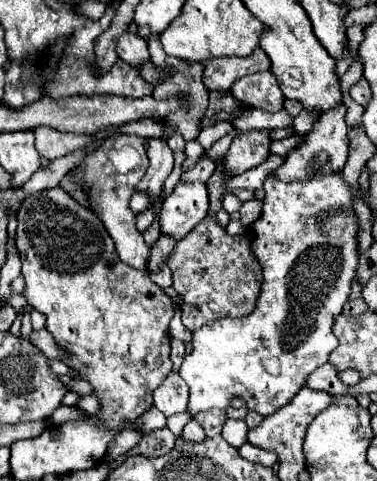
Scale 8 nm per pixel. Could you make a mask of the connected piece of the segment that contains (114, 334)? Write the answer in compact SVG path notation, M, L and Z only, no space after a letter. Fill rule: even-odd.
M62 187L40 191L22 201L16 247L22 259L22 277L26 279L24 297L30 307L48 317L46 329L72 355L66 363L94 385L94 393L102 401L102 409L96 415L102 417L108 427L116 429L120 429L124 419L134 421L152 407L152 391L164 381L164 375L172 371L166 331L176 311L170 297L158 289L148 293L148 275L118 259L114 241L100 219Z

